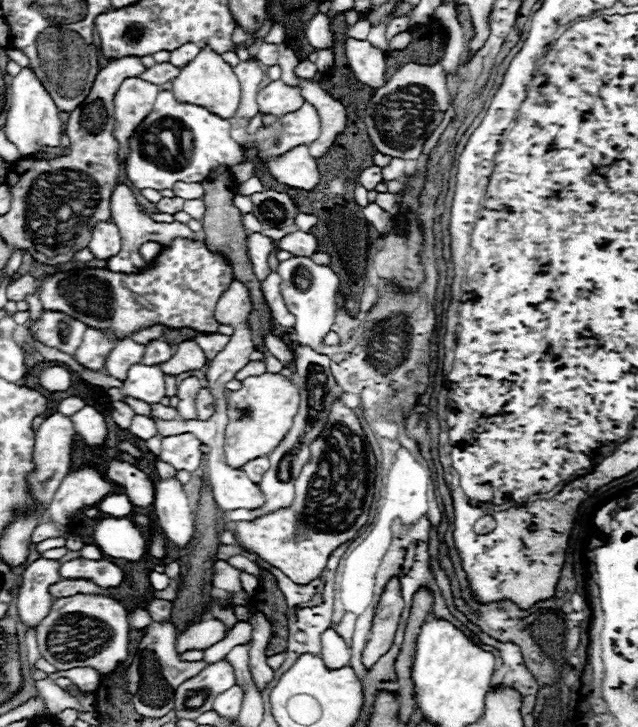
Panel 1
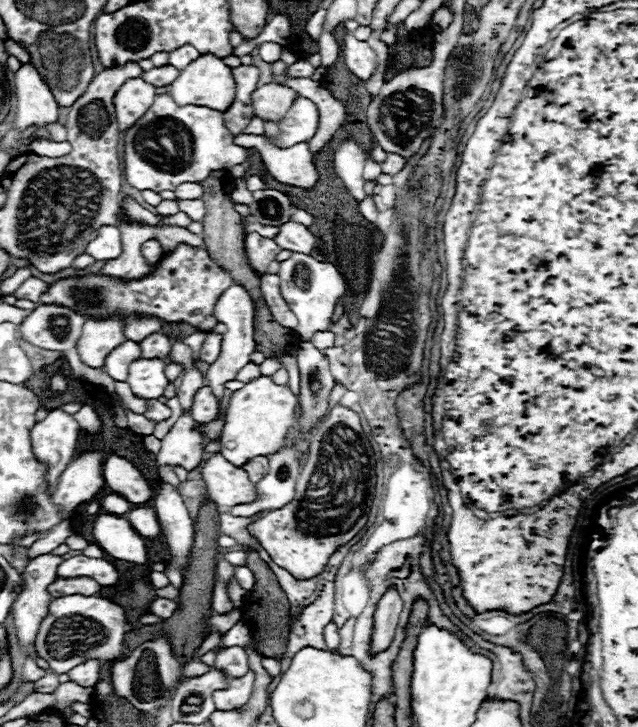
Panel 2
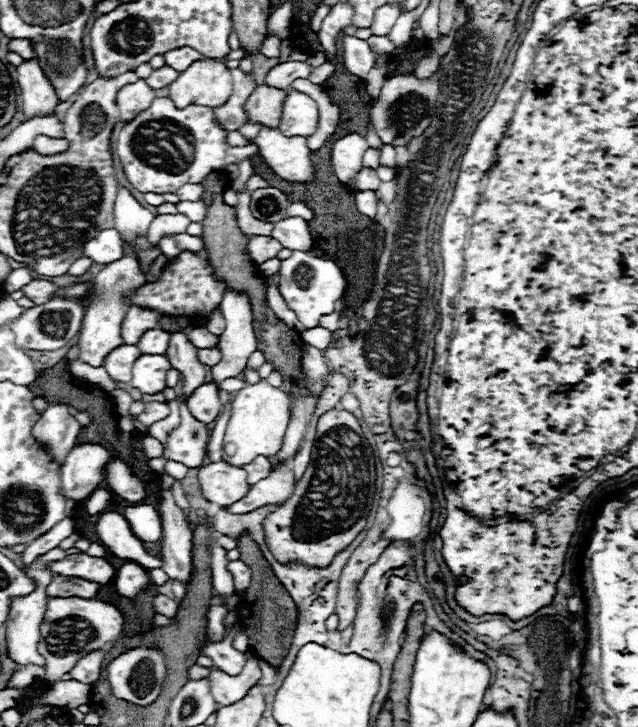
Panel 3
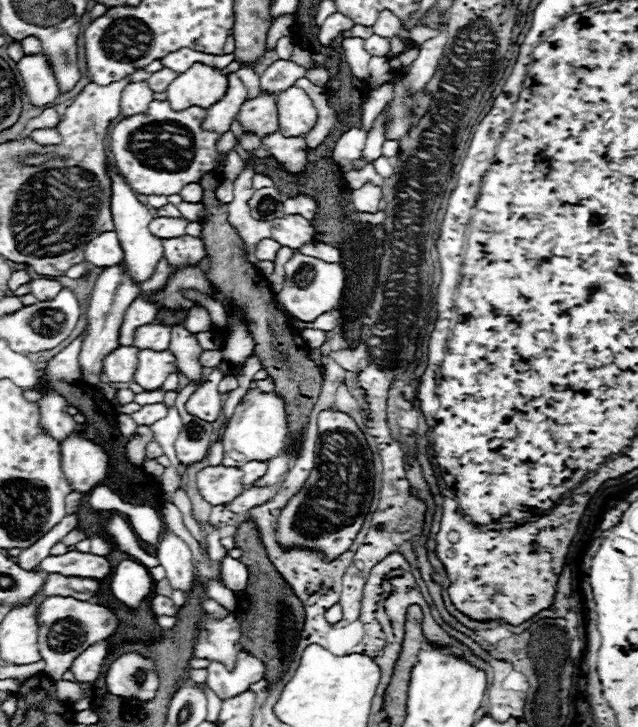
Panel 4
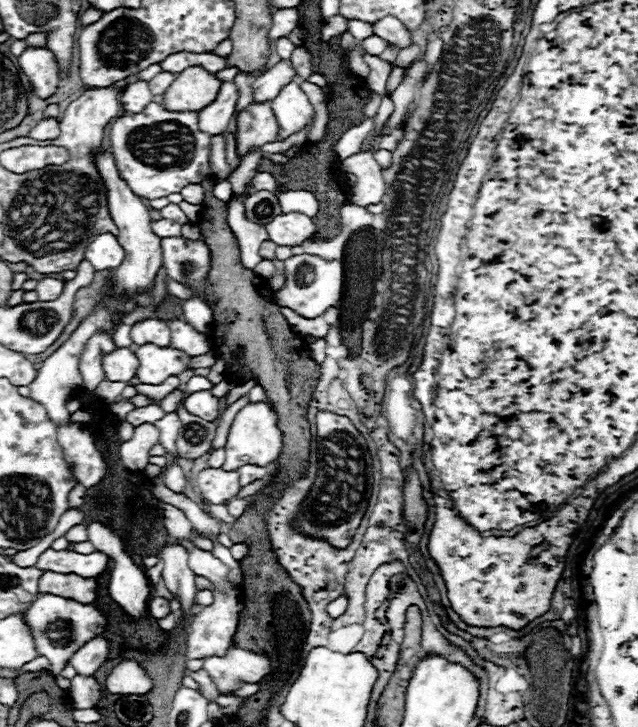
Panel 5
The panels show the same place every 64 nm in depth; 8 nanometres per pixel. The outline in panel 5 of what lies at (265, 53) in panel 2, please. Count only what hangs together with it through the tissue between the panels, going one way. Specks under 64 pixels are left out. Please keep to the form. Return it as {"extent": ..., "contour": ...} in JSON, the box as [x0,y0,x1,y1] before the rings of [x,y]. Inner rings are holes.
{"extent":[268,8,298,40],"contour":[[[290,8],[290,10],[276,10],[272,14],[272,26],[268,32],[270,40],[278,40],[282,36],[288,36],[298,24],[298,10]]]}

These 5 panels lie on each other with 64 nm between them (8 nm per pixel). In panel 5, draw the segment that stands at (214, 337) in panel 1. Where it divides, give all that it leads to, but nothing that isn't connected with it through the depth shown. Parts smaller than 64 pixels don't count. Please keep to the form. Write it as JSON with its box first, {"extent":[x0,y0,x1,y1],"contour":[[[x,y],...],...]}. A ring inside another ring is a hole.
{"extent":[136,344,216,384],"contour":[[[144,344],[136,348],[136,356],[140,360],[136,378],[140,384],[162,384],[168,376],[178,376],[186,370],[186,366],[192,368],[210,368],[216,364],[216,356],[212,352],[204,356],[196,356],[196,360],[188,360],[184,352],[174,348],[158,348],[154,344]]]}

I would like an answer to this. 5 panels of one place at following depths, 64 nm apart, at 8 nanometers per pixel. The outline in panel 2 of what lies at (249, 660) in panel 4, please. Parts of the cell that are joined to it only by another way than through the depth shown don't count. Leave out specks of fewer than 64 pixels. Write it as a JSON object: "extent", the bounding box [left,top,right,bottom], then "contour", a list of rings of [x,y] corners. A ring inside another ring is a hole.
{"extent":[214,670,254,710],"contour":[[[250,670],[242,678],[232,678],[230,686],[214,692],[214,706],[216,710],[236,710],[242,704],[246,704],[250,692],[252,692],[252,682],[254,682],[254,672]]]}

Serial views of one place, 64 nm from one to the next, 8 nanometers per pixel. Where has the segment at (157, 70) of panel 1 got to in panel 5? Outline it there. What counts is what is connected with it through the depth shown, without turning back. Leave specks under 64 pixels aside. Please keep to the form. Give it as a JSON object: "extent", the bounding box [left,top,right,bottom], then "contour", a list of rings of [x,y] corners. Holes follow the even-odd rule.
{"extent":[148,72,176,94],"contour":[[[160,72],[152,80],[148,80],[148,86],[152,88],[152,94],[164,94],[166,88],[168,88],[168,84],[172,84],[172,80],[176,80],[176,74],[172,74],[172,72]]]}

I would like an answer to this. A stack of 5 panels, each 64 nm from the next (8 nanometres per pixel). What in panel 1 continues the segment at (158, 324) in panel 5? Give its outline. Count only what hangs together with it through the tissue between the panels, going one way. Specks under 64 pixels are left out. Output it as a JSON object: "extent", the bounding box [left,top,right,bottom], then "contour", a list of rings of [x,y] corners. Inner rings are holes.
{"extent":[144,340,176,366],"contour":[[[154,340],[150,344],[146,344],[146,352],[144,352],[144,364],[154,366],[154,364],[164,364],[174,356],[176,348],[166,344],[164,340]]]}

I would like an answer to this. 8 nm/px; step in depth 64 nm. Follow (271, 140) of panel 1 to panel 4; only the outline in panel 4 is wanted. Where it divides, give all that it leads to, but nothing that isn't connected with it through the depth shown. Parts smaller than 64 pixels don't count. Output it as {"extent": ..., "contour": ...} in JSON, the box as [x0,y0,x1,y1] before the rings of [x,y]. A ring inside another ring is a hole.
{"extent":[276,86,318,136],"contour":[[[292,86],[280,92],[276,106],[280,132],[284,136],[304,136],[314,128],[318,112],[304,90]]]}

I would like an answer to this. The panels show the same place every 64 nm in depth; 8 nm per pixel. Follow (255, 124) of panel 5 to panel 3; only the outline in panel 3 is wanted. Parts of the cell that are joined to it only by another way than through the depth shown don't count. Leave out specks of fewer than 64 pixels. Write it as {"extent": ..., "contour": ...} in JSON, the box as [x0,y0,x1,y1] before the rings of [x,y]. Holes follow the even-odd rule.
{"extent":[246,86,290,128],"contour":[[[258,86],[248,102],[246,102],[246,112],[248,112],[248,120],[250,122],[260,122],[264,126],[276,128],[280,118],[282,118],[282,106],[284,100],[288,96],[290,90],[280,90],[280,88],[272,88],[272,86]]]}

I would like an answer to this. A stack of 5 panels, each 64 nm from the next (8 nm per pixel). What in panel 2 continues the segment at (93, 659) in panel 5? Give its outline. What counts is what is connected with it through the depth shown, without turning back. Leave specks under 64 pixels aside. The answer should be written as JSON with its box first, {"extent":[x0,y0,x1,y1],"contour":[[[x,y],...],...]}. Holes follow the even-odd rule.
{"extent":[68,660,100,688],"contour":[[[88,660],[88,664],[80,664],[76,668],[72,668],[68,672],[70,680],[84,686],[84,688],[94,688],[98,684],[98,672],[100,672],[100,664],[96,660]]]}

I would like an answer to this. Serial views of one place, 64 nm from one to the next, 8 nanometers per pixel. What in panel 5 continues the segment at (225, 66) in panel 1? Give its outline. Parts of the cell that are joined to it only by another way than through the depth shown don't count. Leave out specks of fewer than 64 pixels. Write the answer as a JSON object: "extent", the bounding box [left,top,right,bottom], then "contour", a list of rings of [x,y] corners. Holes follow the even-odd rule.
{"extent":[164,66,222,112],"contour":[[[202,66],[186,68],[164,92],[164,106],[172,108],[172,112],[186,112],[192,108],[202,110],[216,100],[220,86],[222,80]]]}

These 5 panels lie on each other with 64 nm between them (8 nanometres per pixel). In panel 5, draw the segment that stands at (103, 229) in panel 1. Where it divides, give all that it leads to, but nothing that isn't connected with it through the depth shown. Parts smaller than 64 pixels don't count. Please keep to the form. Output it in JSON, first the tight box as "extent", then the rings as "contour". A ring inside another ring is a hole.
{"extent":[84,232,124,270],"contour":[[[110,232],[96,236],[86,252],[84,258],[96,268],[96,270],[114,270],[124,260],[124,248],[118,244],[118,238]]]}

